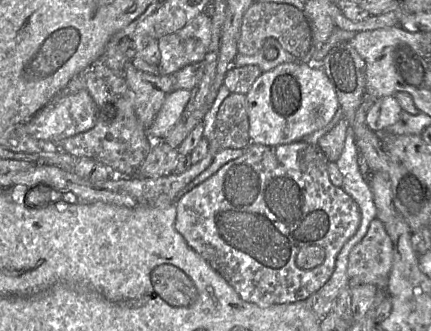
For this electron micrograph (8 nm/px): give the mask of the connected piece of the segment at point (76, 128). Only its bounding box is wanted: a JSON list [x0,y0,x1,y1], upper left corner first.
[26,90,97,143]

